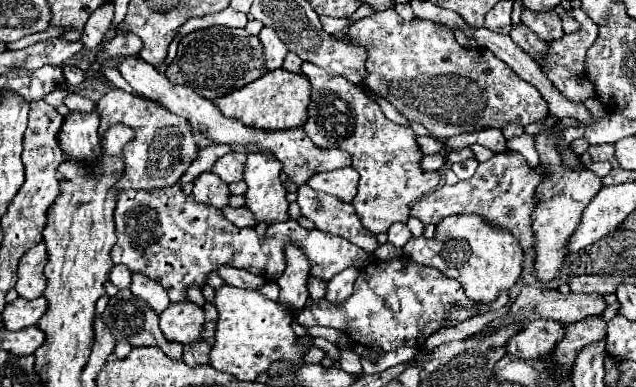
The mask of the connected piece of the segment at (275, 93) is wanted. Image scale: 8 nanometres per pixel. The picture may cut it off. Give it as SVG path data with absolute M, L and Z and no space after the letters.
M275 69L259 77L259 81L253 81L251 85L245 85L243 89L229 93L227 97L215 99L215 105L225 117L235 117L249 127L291 129L291 127L305 125L305 121L309 119L307 115L309 101L311 101L311 81L303 73Z

